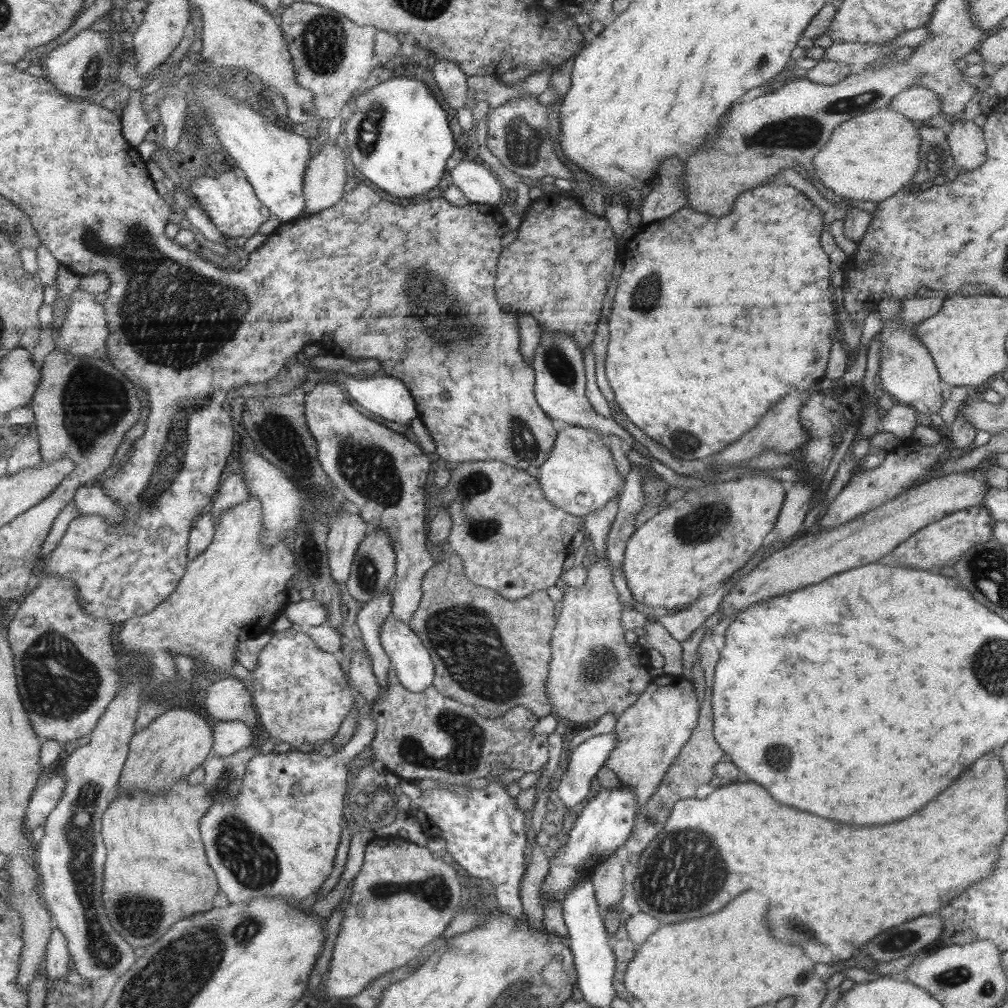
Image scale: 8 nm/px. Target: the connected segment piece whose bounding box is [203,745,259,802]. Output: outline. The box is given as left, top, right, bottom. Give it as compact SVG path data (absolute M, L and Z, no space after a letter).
M251 745L231 756L218 757L212 754L208 756L203 763L206 771L203 784L215 802L226 802L239 795L246 766L250 759L258 754L257 751L259 752Z

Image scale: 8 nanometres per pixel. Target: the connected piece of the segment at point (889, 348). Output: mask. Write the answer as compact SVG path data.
M910 296L904 300L901 306L901 314L895 316L893 320L884 322L880 334L880 371L878 381L881 384L879 390L890 394L892 398L897 398L899 403L905 402L914 406L918 412L924 414L923 424L934 427L931 422L931 414L940 414L943 398L941 397L941 384L936 365L928 349L921 343L916 336L912 336L912 330L916 332L916 326L920 321L926 320L928 316L934 316L942 308L944 298L934 298L934 296Z

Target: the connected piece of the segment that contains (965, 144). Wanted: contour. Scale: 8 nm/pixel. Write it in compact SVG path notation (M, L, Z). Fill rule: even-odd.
M973 120L953 122L946 143L947 151L954 157L954 167L959 173L970 172L986 160L987 144L983 130Z

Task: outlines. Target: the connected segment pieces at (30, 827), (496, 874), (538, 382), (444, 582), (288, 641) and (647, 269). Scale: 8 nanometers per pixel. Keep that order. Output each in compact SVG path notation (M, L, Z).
M62 773L50 774L46 780L40 780L36 789L30 796L30 802L26 806L26 817L24 820L24 832L31 838L32 832L44 825L48 815L56 809L59 798L64 793L64 778Z
M496 765L490 775L484 777L489 780L488 785L478 791L470 792L470 795L466 795L466 797L436 789L426 792L420 790L416 786L416 782L408 782L404 779L401 780L399 786L402 793L407 794L412 799L408 811L409 816L416 819L424 834L428 838L442 838L446 842L447 852L452 854L457 862L458 869L465 873L465 877L475 876L475 878L490 880L498 899L498 910L509 916L516 917L524 913L520 892L527 862L524 856L524 850L526 849L526 832L524 828L530 814L518 810L515 798L508 795L507 785L499 784L498 776L507 770L510 770L508 765Z
M540 329L540 343L536 347L532 367L535 370L535 398L550 419L565 422L569 426L595 428L601 434L615 434L622 440L622 449L632 447L635 439L631 434L610 418L594 411L586 397L586 379L584 372L584 353L577 347L570 335L558 331Z
M450 543L442 545L442 560L426 572L422 579L421 601L409 627L416 633L428 649L435 668L433 686L448 698L471 706L486 718L496 718L506 714L515 706L523 706L541 719L552 713L553 706L547 697L545 684L548 680L551 662L551 638L556 626L554 602L546 591L536 590L518 600L508 600L492 589L474 585L463 571L463 560L455 553Z
M276 630L250 672L251 695L262 726L272 740L292 747L310 744L319 748L324 741L330 741L350 710L358 710L361 703L334 653L320 650L302 631Z
M781 180L744 191L733 204L732 214L718 218L706 216L688 206L680 208L663 219L648 223L629 238L621 252L624 263L618 280L616 296L609 317L609 343L605 362L605 373L614 391L616 405L644 434L658 440L672 456L682 460L707 460L719 453L730 442L738 440L744 432L752 430L760 418L776 404L782 396L792 390L814 388L826 374L828 354L832 338L836 334L832 294L830 294L830 260L820 248L820 234L824 230L824 210L816 206L802 191L786 185Z

